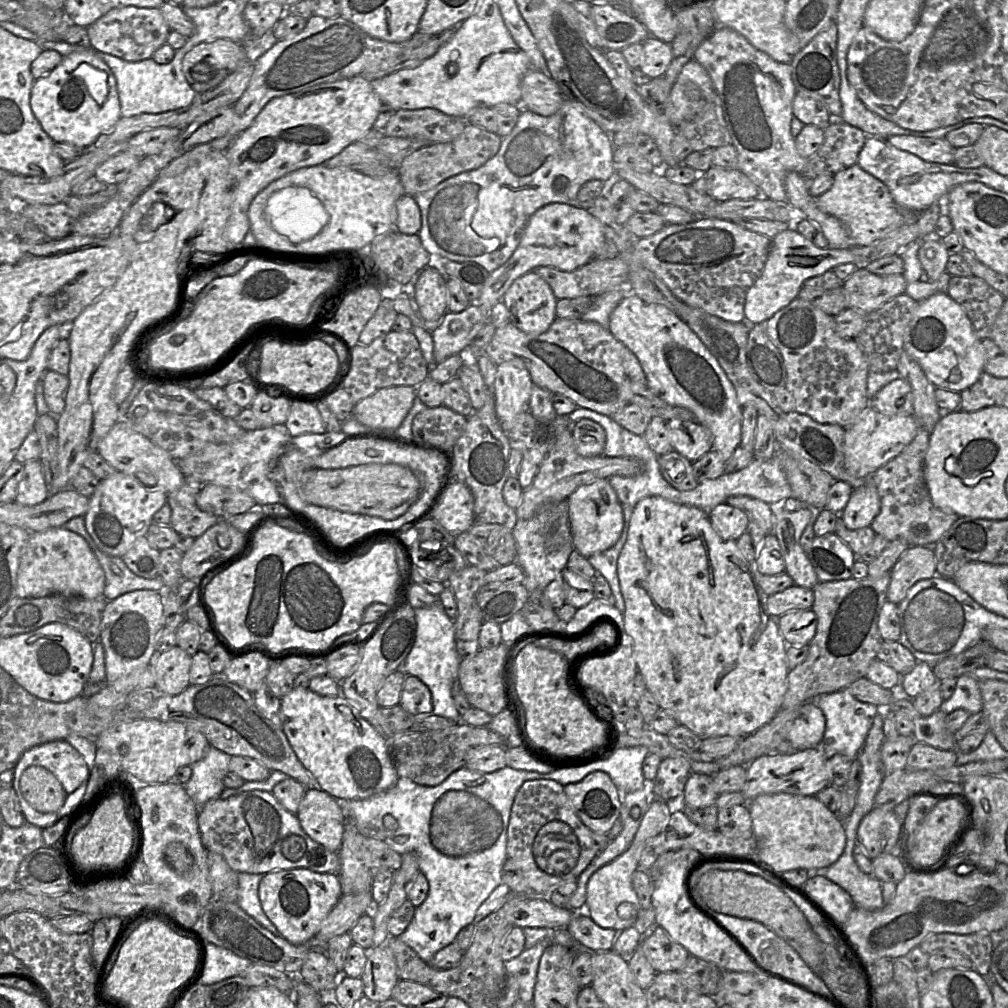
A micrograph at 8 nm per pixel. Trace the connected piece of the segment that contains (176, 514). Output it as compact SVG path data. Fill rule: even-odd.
M185 477L181 487L167 493L167 504L171 508L169 525L178 534L196 538L219 520L197 506L196 497L201 486L198 480Z

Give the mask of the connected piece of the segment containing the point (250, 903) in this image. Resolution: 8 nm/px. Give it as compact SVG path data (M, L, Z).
M238 873L238 899L236 903L261 926L275 936L281 936L261 906L258 888L262 878L261 874Z

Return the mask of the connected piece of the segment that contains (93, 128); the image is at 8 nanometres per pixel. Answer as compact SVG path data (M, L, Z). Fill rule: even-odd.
M92 48L78 50L63 57L61 63L49 75L36 79L31 89L30 107L43 130L55 142L64 142L82 149L113 128L121 117L115 76Z

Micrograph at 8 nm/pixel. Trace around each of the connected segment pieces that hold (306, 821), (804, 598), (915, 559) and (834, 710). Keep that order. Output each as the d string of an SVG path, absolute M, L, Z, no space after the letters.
M306 787L296 816L314 841L328 851L339 850L346 819L337 799L319 787Z
M790 586L785 590L767 597L766 611L775 618L795 610L811 609L814 602L814 589Z
M910 546L890 571L887 600L898 604L918 581L937 576L933 549L929 546Z
M845 690L826 693L812 700L823 712L826 726L820 747L825 753L839 753L855 759L864 745L873 720L882 709L866 702L861 702Z

